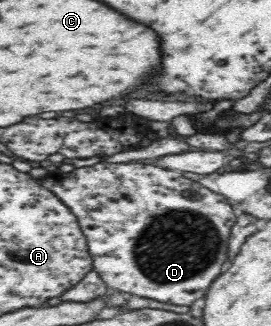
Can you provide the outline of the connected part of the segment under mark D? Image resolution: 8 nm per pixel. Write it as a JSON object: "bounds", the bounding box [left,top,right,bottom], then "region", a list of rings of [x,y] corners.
{"bounds":[40,160,237,308],"region":[[[139,160],[129,163],[97,163],[95,166],[75,168],[69,173],[53,172],[50,176],[53,178],[42,178],[40,183],[51,192],[54,192],[65,206],[71,209],[71,212],[77,216],[80,227],[86,236],[88,242],[88,251],[92,256],[93,270],[100,274],[108,288],[120,292],[129,292],[138,297],[157,300],[159,302],[175,305],[177,308],[188,308],[193,302],[201,301],[207,294],[215,278],[227,267],[228,256],[228,238],[230,237],[233,225],[237,220],[237,211],[229,204],[225,197],[205,188],[197,181],[185,178],[182,172],[177,170],[165,169],[157,164],[143,164]]]}

